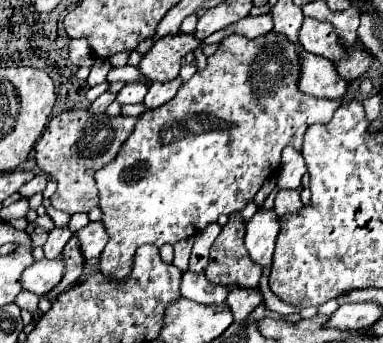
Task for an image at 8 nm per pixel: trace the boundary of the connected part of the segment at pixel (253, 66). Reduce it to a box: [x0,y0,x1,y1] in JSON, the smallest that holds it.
[96,33,342,283]

